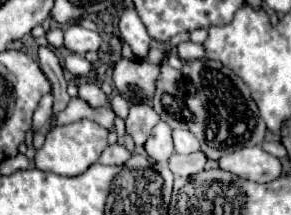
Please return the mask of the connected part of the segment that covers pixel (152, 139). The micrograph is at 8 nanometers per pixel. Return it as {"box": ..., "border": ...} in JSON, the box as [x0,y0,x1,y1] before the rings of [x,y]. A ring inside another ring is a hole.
{"box":[145,122,173,162],"border":[[[159,122],[153,128],[153,132],[145,144],[145,152],[155,162],[169,160],[169,156],[173,154],[173,142],[171,142],[171,128],[165,122]]]}

